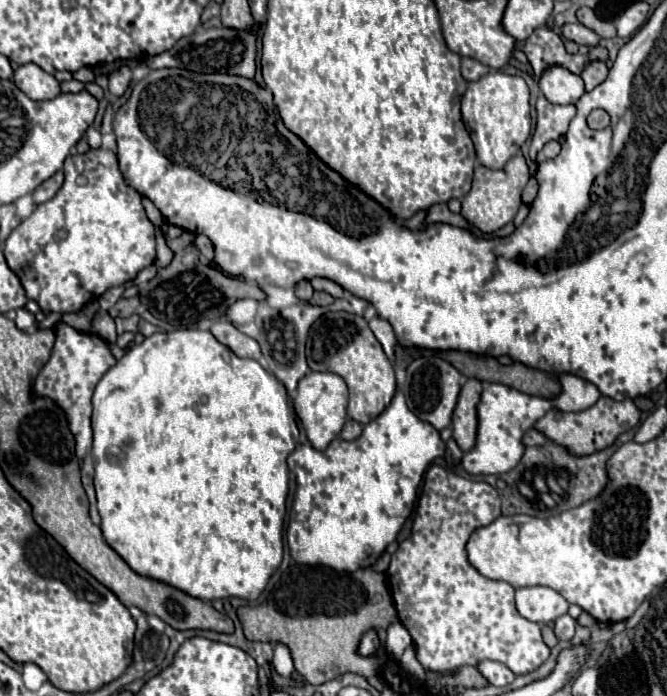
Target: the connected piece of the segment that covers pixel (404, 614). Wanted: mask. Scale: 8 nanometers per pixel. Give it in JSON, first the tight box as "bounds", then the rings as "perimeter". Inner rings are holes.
{"bounds":[385,464,551,676],"perimeter":[[[433,464],[423,478],[423,490],[413,514],[411,536],[403,540],[391,558],[385,572],[393,604],[399,614],[399,622],[411,634],[417,660],[425,672],[457,674],[463,666],[477,666],[481,660],[495,660],[505,664],[515,676],[537,670],[551,654],[551,648],[541,638],[537,622],[529,622],[515,608],[515,588],[501,580],[481,576],[469,562],[465,544],[473,530],[489,526],[501,516],[501,498],[495,488],[485,482],[461,478],[455,470]]]}

